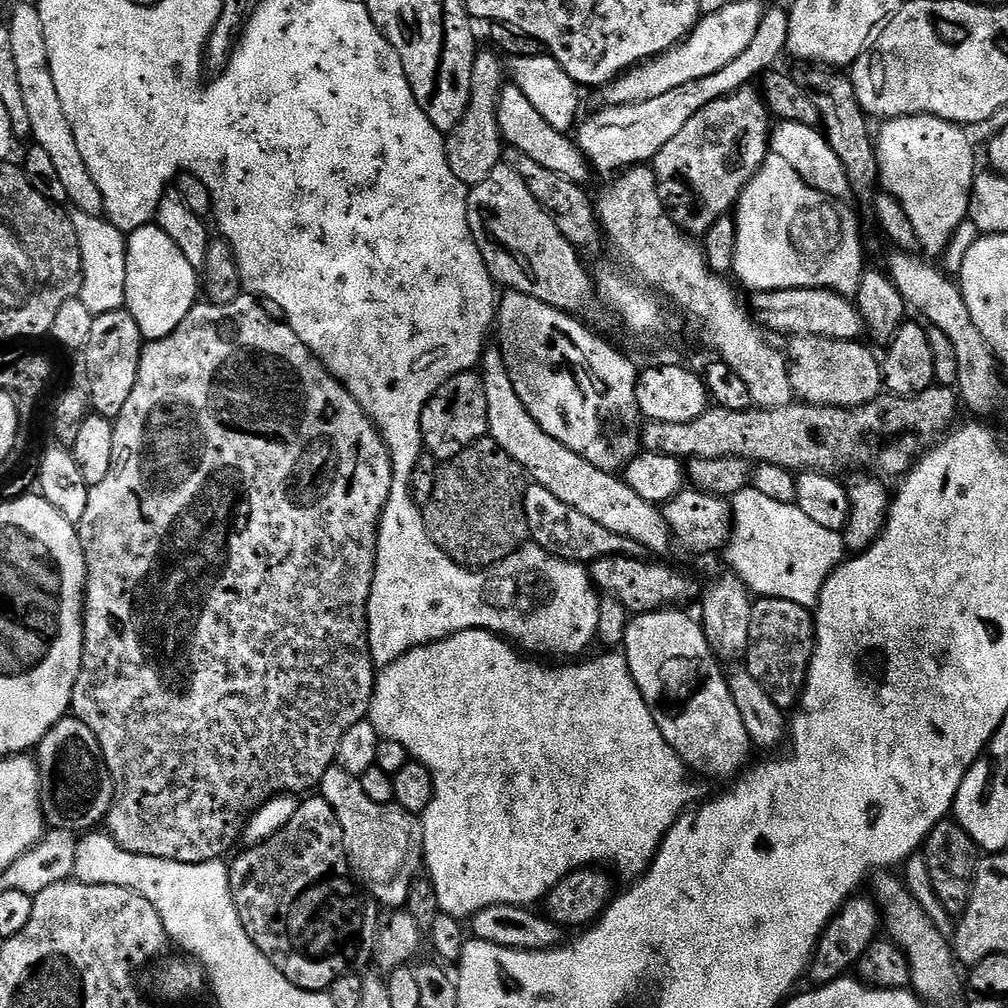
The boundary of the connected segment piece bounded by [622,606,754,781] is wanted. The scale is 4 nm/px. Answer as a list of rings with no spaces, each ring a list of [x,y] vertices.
[[[665,606],[659,612],[633,615],[624,635],[622,655],[628,660],[630,674],[638,690],[644,695],[646,706],[662,738],[666,738],[668,746],[680,761],[708,780],[731,781],[749,763],[748,751],[753,751],[754,745],[746,734],[746,726],[742,726],[742,714],[738,714],[734,698],[730,698],[725,669],[720,669],[721,663],[706,642],[703,627],[697,621],[695,624],[684,612],[687,611]]]

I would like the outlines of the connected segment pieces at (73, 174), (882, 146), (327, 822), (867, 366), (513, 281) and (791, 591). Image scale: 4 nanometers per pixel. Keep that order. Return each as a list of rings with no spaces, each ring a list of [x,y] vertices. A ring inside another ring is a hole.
[[[20,2],[18,3],[12,10],[11,18],[8,18],[8,33],[10,34],[10,50],[13,51],[13,59],[14,59],[14,68],[15,68],[15,77],[18,78],[18,86],[19,86],[19,94],[20,101],[23,104],[23,109],[26,110],[26,118],[27,118],[27,131],[28,134],[31,134],[31,141],[38,147],[42,148],[46,153],[48,153],[49,158],[52,161],[52,165],[54,167],[54,171],[56,172],[56,183],[57,187],[60,189],[63,197],[68,198],[74,205],[72,205],[77,211],[80,211],[83,214],[101,217],[104,213],[104,203],[102,202],[101,191],[98,190],[98,186],[94,182],[94,178],[90,178],[90,170],[86,170],[86,162],[82,162],[82,154],[78,151],[77,142],[74,141],[73,132],[70,130],[69,123],[66,122],[66,116],[62,111],[62,104],[58,101],[57,90],[54,89],[53,76],[50,74],[48,70],[48,55],[45,53],[45,38],[42,34],[42,24],[41,24],[41,16],[39,7],[35,3],[28,2]]]
[[[899,116],[897,120],[885,120],[879,126],[880,133],[876,132],[874,136],[879,183],[882,188],[884,184],[883,191],[899,202],[906,212],[906,218],[914,228],[916,244],[924,247],[923,255],[939,257],[951,242],[952,233],[968,220],[972,182],[978,172],[976,156],[972,153],[973,141],[961,125],[951,124],[936,116]]]
[[[312,795],[307,797],[309,800],[305,804],[304,801],[297,803],[294,818],[290,818],[278,834],[261,844],[245,847],[245,852],[236,861],[231,861],[228,886],[238,918],[257,950],[295,988],[322,992],[328,990],[336,979],[359,973],[359,968],[369,963],[372,937],[369,935],[370,919],[360,909],[360,900],[356,897],[357,885],[350,879],[342,859],[340,827],[336,825],[334,810],[323,796]]]
[[[793,336],[787,341],[786,359],[792,395],[806,404],[834,408],[856,408],[868,404],[882,392],[882,364],[874,353],[855,340],[818,340]]]
[[[497,166],[482,182],[471,185],[468,193],[468,221],[470,234],[482,254],[486,270],[501,289],[521,292],[530,298],[538,298],[543,304],[557,308],[564,314],[580,314],[594,300],[594,282],[590,272],[580,265],[581,253],[572,247],[558,226],[542,210],[540,203],[526,190],[526,182],[507,166]]]
[[[749,486],[731,497],[732,505],[732,535],[728,537],[726,553],[731,571],[743,584],[748,587],[749,593],[763,598],[786,598],[786,602],[798,602],[798,606],[809,610],[815,609],[820,603],[820,591],[828,575],[839,568],[844,556],[843,535],[834,530],[825,530],[806,518],[802,510],[794,502],[783,504],[764,492],[759,492],[755,486]]]

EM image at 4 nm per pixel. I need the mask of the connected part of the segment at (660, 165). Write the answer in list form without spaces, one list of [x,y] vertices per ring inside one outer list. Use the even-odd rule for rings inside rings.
[[[745,86],[731,96],[723,96],[721,100],[710,102],[710,106],[702,106],[702,110],[698,110],[698,114],[694,114],[694,118],[690,118],[690,122],[682,126],[679,134],[670,138],[670,142],[666,142],[666,146],[662,146],[662,150],[658,150],[658,154],[650,162],[657,185],[681,184],[676,205],[671,205],[670,212],[677,225],[693,238],[703,238],[723,216],[735,209],[742,190],[765,167],[764,159],[769,159],[770,113],[763,95],[754,89],[755,87]]]

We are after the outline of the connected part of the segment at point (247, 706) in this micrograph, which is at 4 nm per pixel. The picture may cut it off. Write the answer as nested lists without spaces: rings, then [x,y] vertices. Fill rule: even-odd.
[[[247,294],[238,296],[227,302],[197,302],[190,310],[190,314],[186,314],[186,318],[182,318],[178,330],[174,330],[166,338],[149,340],[143,345],[134,390],[130,390],[130,398],[126,398],[126,406],[122,406],[120,415],[115,417],[112,425],[114,446],[112,447],[110,474],[106,474],[106,478],[102,478],[102,482],[89,487],[86,514],[82,514],[78,525],[86,569],[84,611],[82,613],[84,647],[80,653],[80,673],[72,687],[70,712],[92,731],[92,738],[96,741],[99,759],[110,777],[112,805],[108,807],[106,817],[108,829],[106,832],[117,847],[126,852],[153,856],[154,858],[166,858],[183,864],[205,864],[211,860],[221,859],[225,855],[223,852],[235,840],[241,839],[242,829],[248,823],[252,813],[258,811],[273,796],[301,794],[300,792],[304,791],[307,793],[309,790],[315,789],[319,785],[320,779],[326,774],[326,770],[333,767],[338,742],[342,742],[342,734],[346,734],[346,730],[350,730],[350,726],[361,723],[367,717],[368,706],[372,702],[374,683],[374,665],[368,656],[366,609],[368,607],[368,590],[372,584],[372,571],[376,566],[378,521],[388,501],[390,482],[392,481],[392,460],[388,453],[388,447],[384,445],[384,439],[380,436],[380,432],[372,425],[371,420],[361,410],[356,400],[349,395],[344,385],[337,383],[324,368],[317,367],[315,369],[316,384],[311,384],[300,373],[300,368],[296,364],[313,363],[314,357],[312,351],[294,334],[294,330],[290,330],[283,319],[273,315],[257,297]]]

